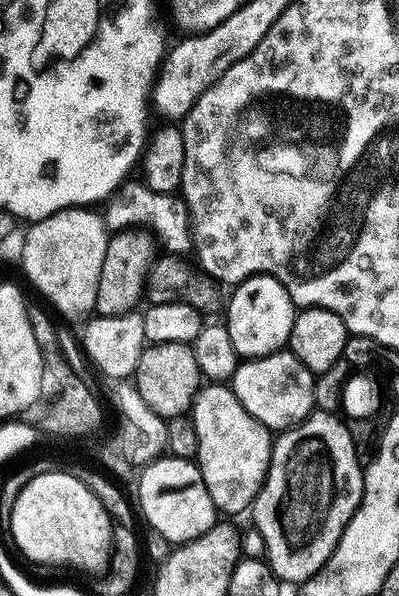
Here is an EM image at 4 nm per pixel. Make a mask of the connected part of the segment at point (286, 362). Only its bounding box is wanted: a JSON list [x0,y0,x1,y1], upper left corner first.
[229,350,316,430]

